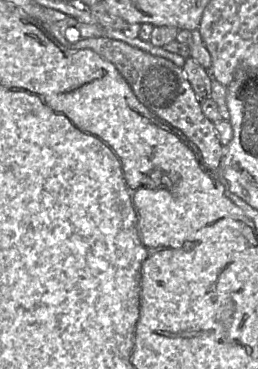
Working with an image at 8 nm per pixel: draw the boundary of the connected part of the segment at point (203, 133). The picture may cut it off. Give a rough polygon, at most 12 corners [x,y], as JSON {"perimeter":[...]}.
{"perimeter":[[68,41],[111,62],[137,99],[178,129],[218,171],[224,154],[213,122],[172,61],[123,41]]}

